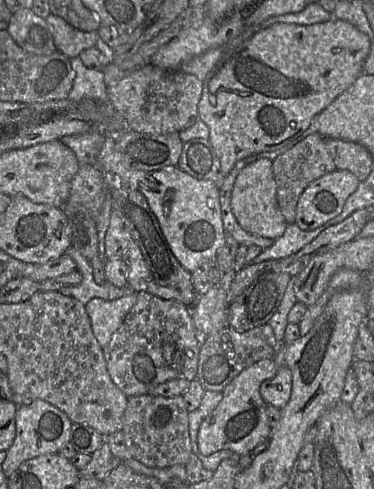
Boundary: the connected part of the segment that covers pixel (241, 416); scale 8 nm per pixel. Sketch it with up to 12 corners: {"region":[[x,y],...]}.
{"region":[[273,358],[243,369],[202,421],[199,452],[238,456],[269,441],[259,389]]}

